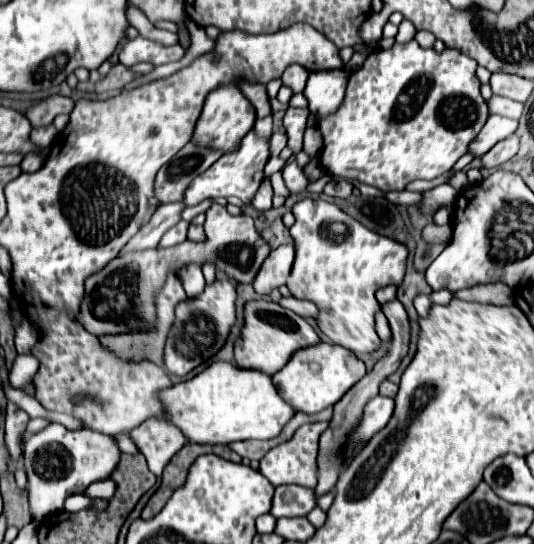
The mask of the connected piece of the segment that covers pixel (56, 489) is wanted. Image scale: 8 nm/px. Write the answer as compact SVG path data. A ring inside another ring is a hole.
M48 425L24 443L24 465L28 473L28 495L32 519L38 523L46 515L62 511L66 497L82 493L92 481L108 479L118 465L120 451L112 437L92 435L92 431L68 431L62 425Z

